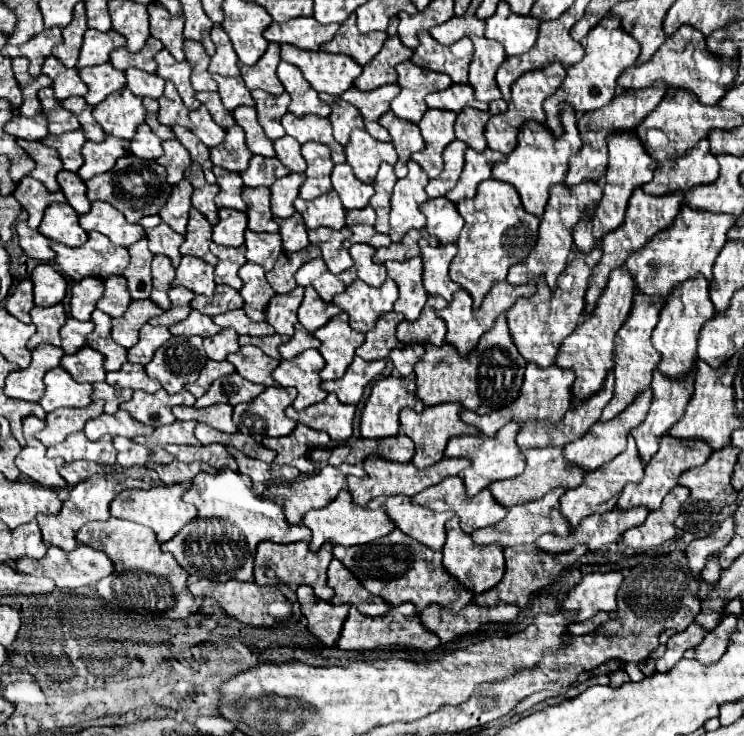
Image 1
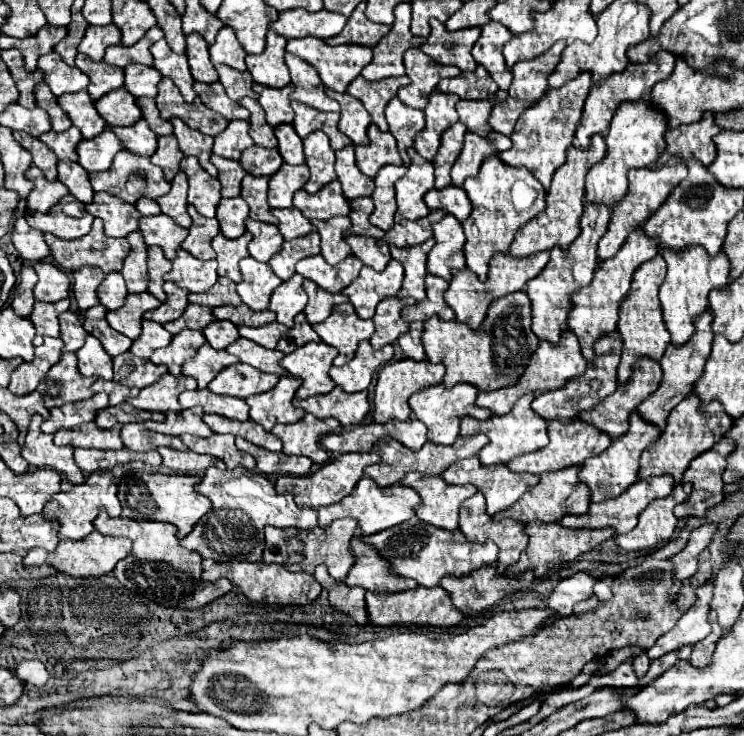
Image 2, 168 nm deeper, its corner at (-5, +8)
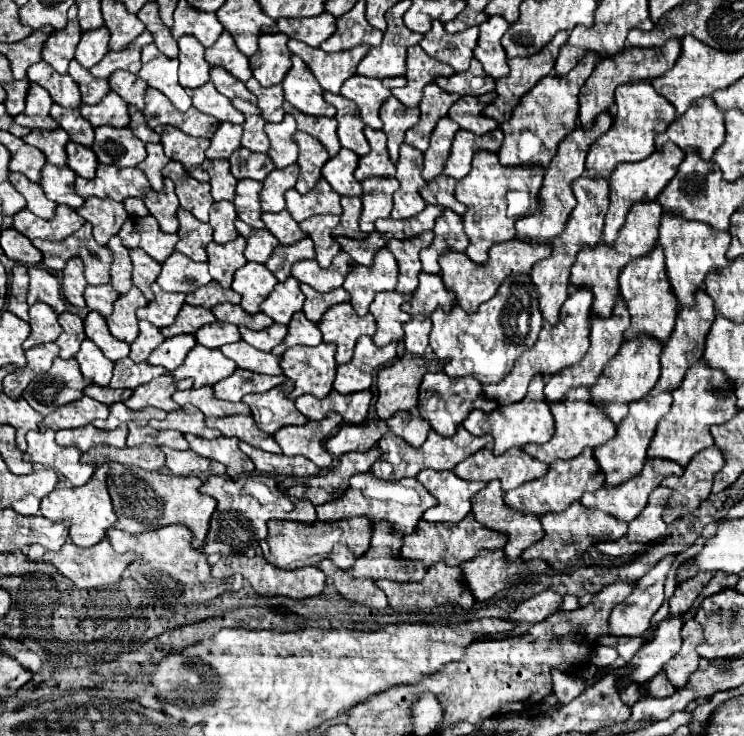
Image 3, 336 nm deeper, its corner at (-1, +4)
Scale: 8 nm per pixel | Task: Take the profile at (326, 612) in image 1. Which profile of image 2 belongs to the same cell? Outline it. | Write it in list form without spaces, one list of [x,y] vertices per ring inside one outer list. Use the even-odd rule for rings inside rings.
[[[319,565],[313,575],[329,591],[329,601],[331,601],[333,609],[349,615],[359,625],[369,623],[369,613],[367,613],[367,605],[365,605],[365,589],[347,587],[343,581],[335,581],[329,575],[329,571],[325,569],[325,565]]]

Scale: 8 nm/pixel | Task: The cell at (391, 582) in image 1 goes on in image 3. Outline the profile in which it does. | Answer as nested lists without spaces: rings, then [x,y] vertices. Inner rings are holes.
[[[467,515],[463,521],[459,521],[457,525],[445,525],[445,523],[427,523],[427,521],[419,521],[417,529],[411,535],[403,537],[403,547],[401,547],[401,559],[405,561],[415,561],[415,563],[423,563],[425,569],[437,565],[437,563],[445,563],[445,565],[461,565],[465,561],[471,561],[481,549],[503,549],[507,537],[491,531],[487,527],[483,527],[481,523],[477,523],[473,519],[473,515]]]

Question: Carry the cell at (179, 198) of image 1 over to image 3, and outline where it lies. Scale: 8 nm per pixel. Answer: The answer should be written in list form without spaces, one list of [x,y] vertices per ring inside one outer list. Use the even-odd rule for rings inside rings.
[[[165,179],[165,187],[163,191],[149,191],[143,197],[149,213],[159,221],[159,227],[163,233],[177,233],[179,229],[179,221],[177,221],[177,209],[179,209],[179,201],[175,195],[175,187],[173,181]]]

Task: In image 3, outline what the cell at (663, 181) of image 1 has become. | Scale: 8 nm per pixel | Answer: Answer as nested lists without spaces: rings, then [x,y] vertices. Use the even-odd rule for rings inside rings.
[[[701,97],[701,101],[695,101],[685,115],[677,117],[673,125],[657,137],[657,147],[671,141],[681,149],[695,149],[703,161],[709,161],[723,143],[723,137],[723,113],[717,109],[713,97]]]

